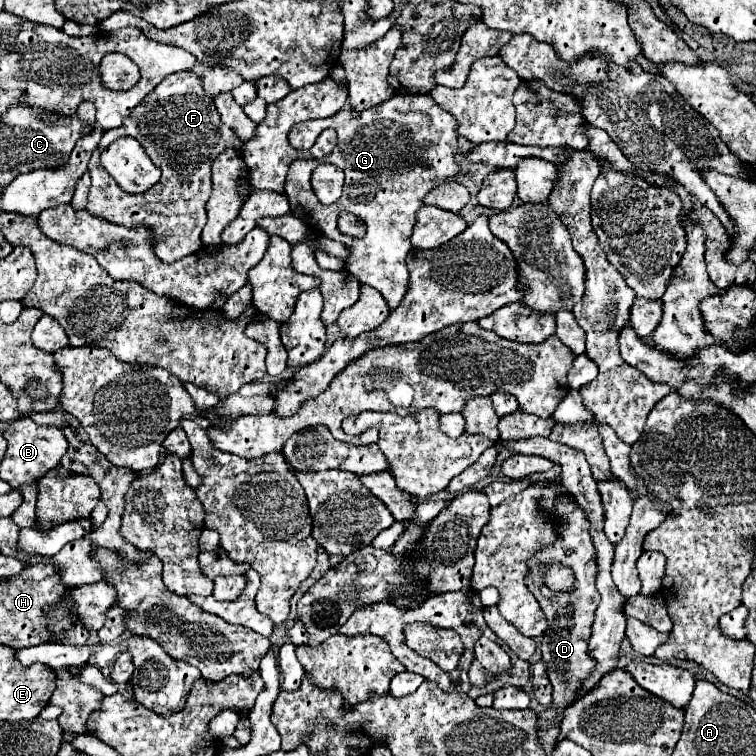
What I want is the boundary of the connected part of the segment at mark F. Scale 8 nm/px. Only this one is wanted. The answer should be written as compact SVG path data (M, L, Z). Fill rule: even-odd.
M182 71L166 77L134 111L124 119L122 127L106 131L100 145L92 153L88 171L92 175L90 195L86 209L102 215L118 225L150 225L156 233L156 255L164 263L174 263L202 247L200 233L206 225L204 205L210 197L210 165L226 147L238 149L240 141L234 139L232 129L220 121L214 101L206 97L202 77L194 71ZM122 135L132 135L146 149L150 159L162 169L160 181L144 193L130 195L100 165L100 153Z

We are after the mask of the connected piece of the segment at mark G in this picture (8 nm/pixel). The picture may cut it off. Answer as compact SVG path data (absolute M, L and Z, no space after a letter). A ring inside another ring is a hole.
M394 95L390 101L384 101L382 105L370 107L366 111L338 111L332 117L318 119L318 121L306 121L290 131L290 143L292 145L314 145L316 137L328 129L334 127L338 133L338 145L336 149L322 161L318 159L298 159L290 165L286 175L286 197L292 207L292 215L298 217L302 223L310 225L310 229L326 233L330 239L344 243L352 249L350 261L346 261L348 273L352 273L360 283L368 283L374 289L378 289L384 299L388 301L390 309L398 307L398 303L404 297L406 285L408 285L408 269L406 269L406 255L412 249L410 235L416 221L416 211L422 207L422 201L426 193L430 193L434 187L444 185L446 181L452 181L460 175L462 167L462 153L458 151L458 121L444 111L440 105L436 105L428 95ZM320 163L336 163L346 173L344 183L344 195L334 205L322 205L310 185L310 175ZM340 213L352 213L360 221L366 223L366 233L360 239L348 237L340 233L338 229L338 217Z

